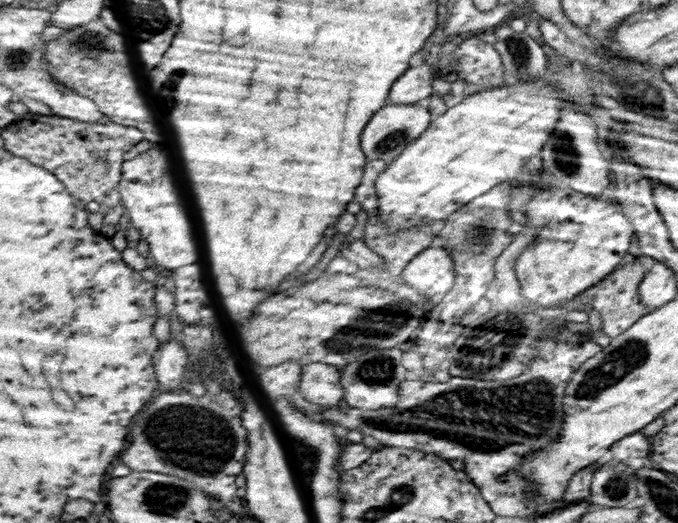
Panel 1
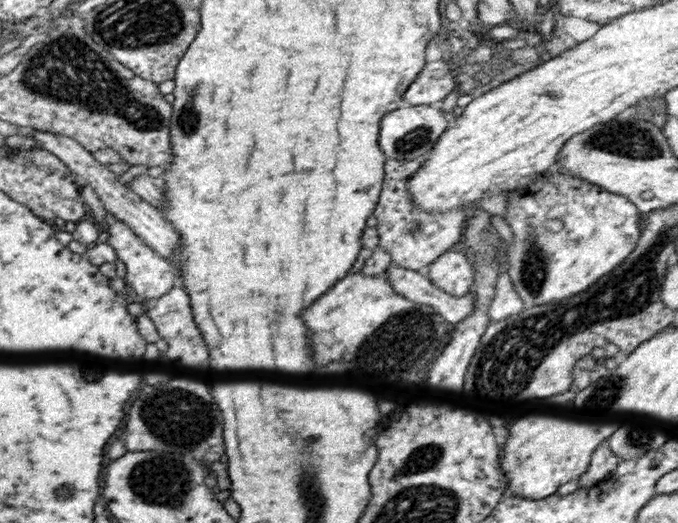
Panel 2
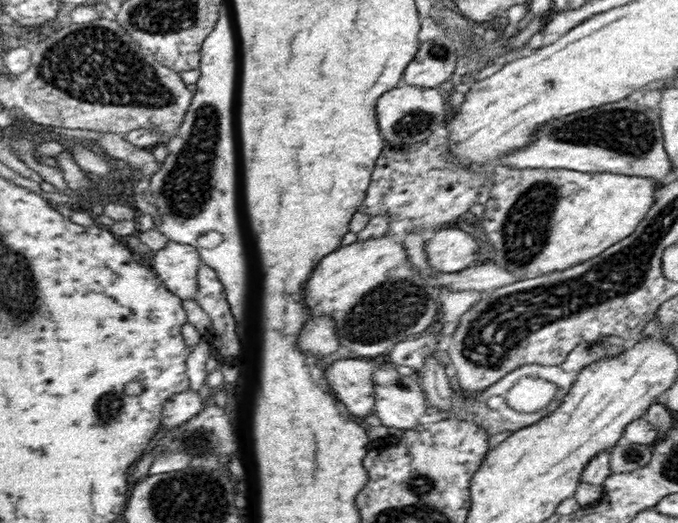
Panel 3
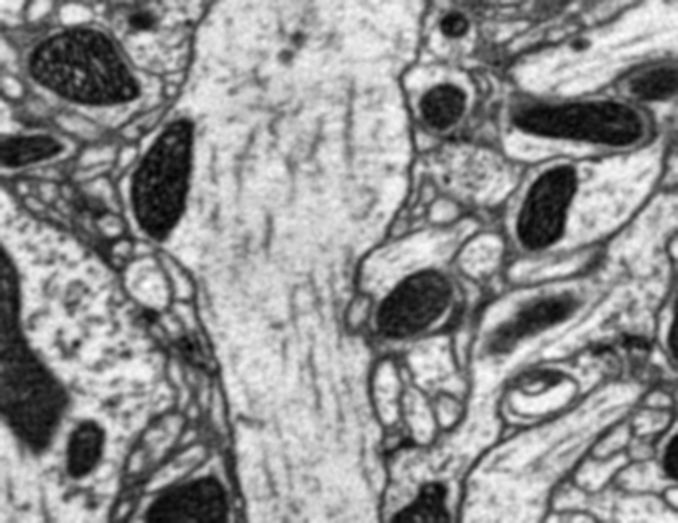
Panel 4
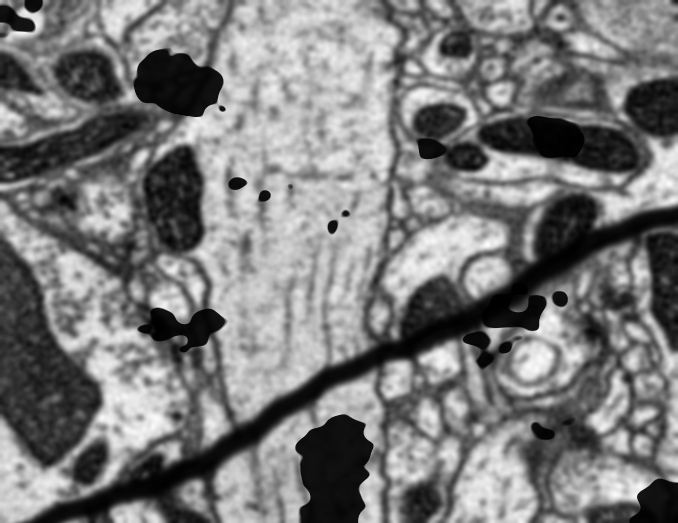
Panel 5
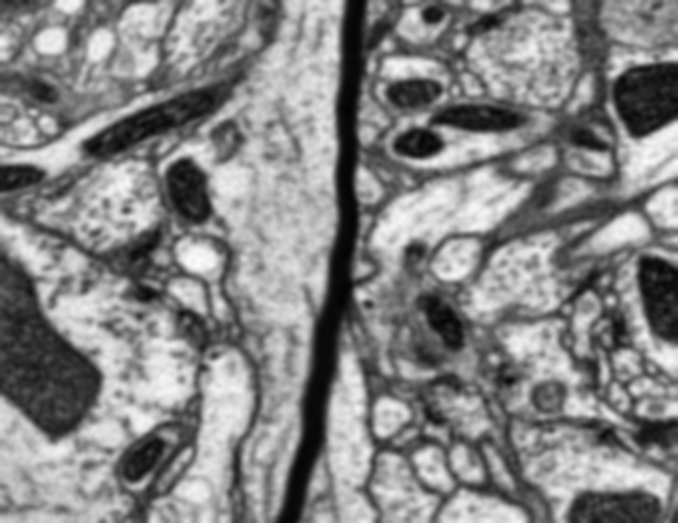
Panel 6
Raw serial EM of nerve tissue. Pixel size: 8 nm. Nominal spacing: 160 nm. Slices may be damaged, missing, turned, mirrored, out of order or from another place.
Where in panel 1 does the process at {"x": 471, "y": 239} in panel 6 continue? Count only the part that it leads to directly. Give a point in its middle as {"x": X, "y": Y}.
{"x": 431, "y": 271}

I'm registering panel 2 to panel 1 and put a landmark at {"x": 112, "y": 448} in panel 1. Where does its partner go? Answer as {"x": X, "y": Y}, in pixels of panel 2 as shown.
{"x": 98, "y": 428}

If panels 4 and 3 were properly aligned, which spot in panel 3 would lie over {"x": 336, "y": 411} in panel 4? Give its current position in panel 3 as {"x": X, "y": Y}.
{"x": 305, "y": 409}

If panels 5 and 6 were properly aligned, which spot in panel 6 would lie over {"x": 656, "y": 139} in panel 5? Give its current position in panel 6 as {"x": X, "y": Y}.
{"x": 643, "y": 121}

